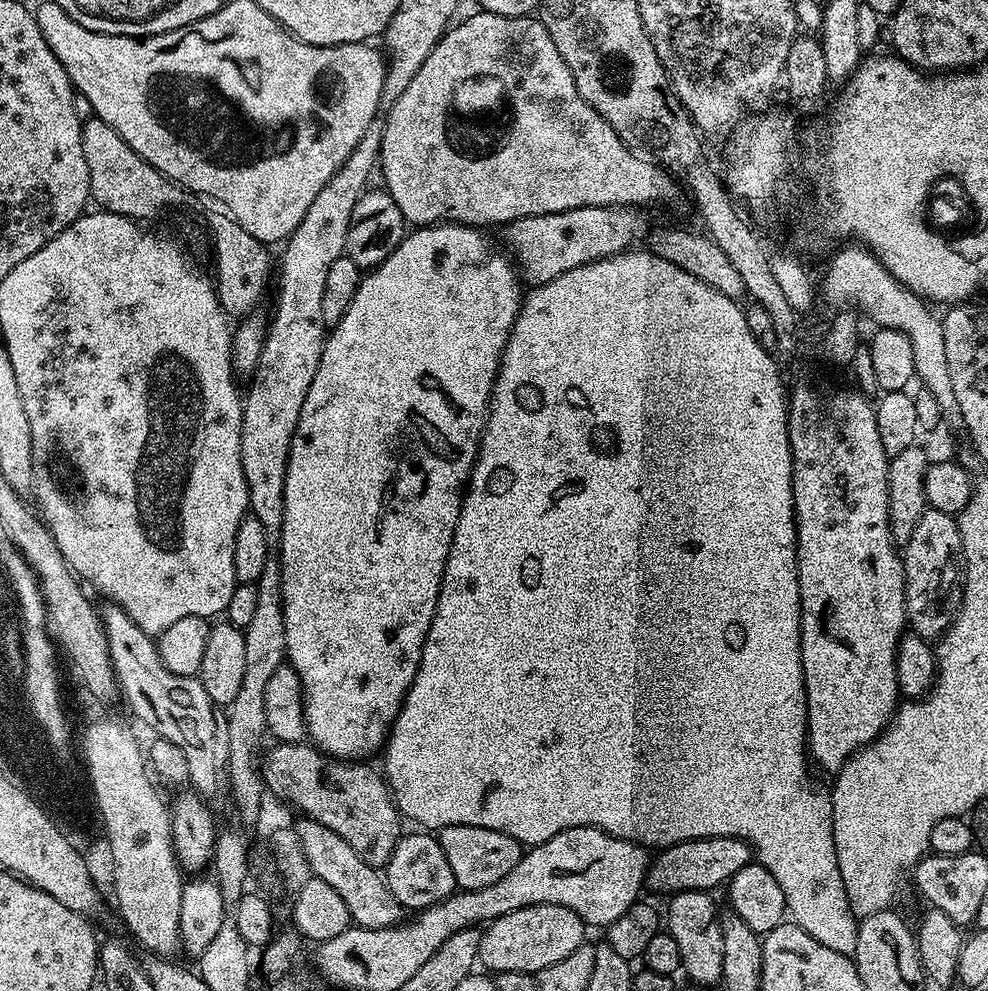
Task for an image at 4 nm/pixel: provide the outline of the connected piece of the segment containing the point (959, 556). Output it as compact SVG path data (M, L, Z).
M925 509L923 518L914 528L906 544L902 548L904 568L904 601L907 614L905 616L909 629L922 639L932 642L939 639L951 627L961 601L960 581L962 578L963 548L959 521L944 511Z

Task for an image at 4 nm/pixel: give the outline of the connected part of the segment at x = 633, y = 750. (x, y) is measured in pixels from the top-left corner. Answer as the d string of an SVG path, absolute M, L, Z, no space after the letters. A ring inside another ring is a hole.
M629 250L629 251L627 251L627 252L619 252L619 253L618 253L618 254L614 254L614 255L613 255L613 256L607 256L607 257L606 257L606 258L602 258L602 259L601 259L601 260L595 260L595 261L594 261L594 262L590 262L590 263L589 263L589 264L583 264L583 265L582 265L582 266L578 266L578 267L577 267L577 268L575 268L575 269L574 269L574 270L566 270L566 274L562 274L562 275L561 275L561 276L559 276L559 277L558 277L558 278L554 278L554 279L553 279L553 280L551 280L551 281L550 281L550 282L546 282L546 283L545 283L545 284L537 284L537 285L535 285L535 287L533 287L533 288L532 288L532 289L531 289L531 291L532 291L532 293L530 293L530 294L529 294L529 296L528 296L528 293L527 293L527 295L525 295L525 296L524 296L524 297L523 297L523 300L522 300L522 303L521 303L521 306L520 306L520 313L518 313L518 315L517 315L517 316L516 316L516 321L515 321L515 322L514 322L514 326L513 326L513 327L512 327L512 331L511 331L511 332L509 332L509 333L508 333L508 341L507 341L507 342L506 342L506 346L505 346L505 347L504 347L504 352L503 352L503 353L502 353L502 355L501 355L501 356L500 356L500 369L498 369L498 370L497 370L497 372L496 372L496 381L495 381L495 382L494 382L494 386L493 386L493 387L492 387L492 398L491 398L491 400L489 400L489 402L488 402L488 418L487 418L487 420L485 420L485 422L484 422L484 431L483 431L483 432L481 432L481 434L480 434L480 451L479 451L479 452L477 452L477 453L476 453L476 463L475 463L475 464L473 464L473 466L472 466L472 475L471 475L471 476L469 476L469 477L468 477L468 482L467 482L467 485L466 485L466 491L465 491L465 493L464 493L464 495L463 495L463 497L462 497L462 499L461 499L461 502L460 502L460 513L459 513L459 514L458 514L458 526L457 526L457 527L456 527L456 529L455 529L455 530L454 530L454 538L453 538L453 539L452 539L452 545L451 545L451 546L450 546L450 554L449 554L449 555L448 555L448 561L447 561L447 562L446 562L446 570L445 570L445 571L444 571L444 577L443 577L443 578L442 578L442 586L441 586L441 587L440 587L440 593L439 593L439 594L438 594L438 606L437 606L437 607L436 607L436 613L435 613L435 614L434 614L434 618L433 618L433 619L432 619L432 625L431 625L431 626L430 626L430 630L429 630L429 631L428 631L428 637L427 637L427 638L426 638L426 642L425 642L425 643L424 643L424 649L423 649L423 650L422 650L422 658L421 658L421 659L420 659L420 669L419 669L419 670L418 670L418 671L417 671L417 672L416 672L416 677L415 677L415 678L414 678L414 682L413 682L413 683L412 683L412 685L411 685L411 686L410 686L410 690L409 690L409 691L408 691L408 693L407 693L407 694L406 694L406 698L405 698L405 699L404 699L404 705L402 705L402 706L401 706L401 707L400 707L400 712L399 712L399 714L397 714L397 715L396 715L396 720L395 720L395 721L394 721L394 723L392 723L392 730L391 730L391 732L389 732L389 733L388 733L388 738L387 738L387 741L386 741L386 743L385 743L385 745L384 745L384 747L383 747L383 749L382 749L382 757L383 757L383 756L384 756L384 768L383 768L383 767L382 767L382 772L383 772L383 775L384 775L384 776L385 776L385 777L386 777L386 783L387 783L387 785L388 785L388 787L389 787L389 789L390 789L390 791L391 791L391 793L392 793L392 798L393 798L393 801L394 801L394 803L395 803L395 805L396 805L396 807L397 807L397 809L398 809L398 811L399 811L399 813L400 813L400 815L401 815L401 817L403 817L403 819L404 819L404 820L405 820L405 821L408 821L408 820L413 820L413 822L414 822L414 823L416 823L416 824L413 824L413 825L416 825L416 826L419 826L419 827L420 827L420 828L421 828L421 829L424 829L424 830L439 830L439 829L441 829L441 828L445 828L445 827L446 827L446 826L458 826L458 825L459 825L459 824L461 824L461 825L462 825L462 826L482 826L482 827L483 827L483 828L485 828L485 829L486 829L486 830L498 830L498 831L499 831L499 832L501 832L501 833L502 833L502 834L510 834L510 838L514 838L514 839L515 839L515 840L517 840L517 842L518 842L518 843L519 843L519 844L521 844L521 846L531 846L531 845L534 845L534 844L541 844L541 843L542 843L542 842L546 842L546 841L547 841L547 840L549 840L549 839L550 839L550 838L554 838L554 834L562 834L562 830L570 830L570 829L571 829L571 828L600 828L600 829L602 829L602 831L603 831L603 832L608 832L608 833L609 833L609 834L611 834L611 836L617 836L617 837L618 837L618 838L622 838L622 839L623 839L623 840L632 840L632 841L633 841L633 842L635 842L635 844L642 844L642 845L644 845L644 847L645 847L645 848L647 848L647 849L649 849L649 850L663 850L663 849L666 849L666 848L669 848L669 847L670 847L670 846L671 846L671 845L672 845L672 844L681 844L681 843L682 843L682 842L686 842L686 841L687 841L687 840L697 840L697 839L698 839L698 838L738 838L738 839L739 839L739 840L745 840L745 842L747 842L747 844L748 844L748 845L750 845L750 847L752 847L752 850L753 850L753 853L754 853L754 856L755 856L755 859L756 859L756 860L757 860L757 861L758 861L758 862L759 862L759 863L760 863L760 864L761 864L761 866L763 866L763 867L764 867L764 868L765 868L765 869L766 869L766 870L770 870L770 874L774 874L774 878L775 878L775 880L776 880L776 881L777 881L777 882L778 882L778 886L782 886L782 894L783 894L783 895L784 895L784 897L785 897L785 898L786 898L786 912L787 912L787 915L788 915L788 916L789 916L789 917L791 917L791 919L792 919L792 920L793 920L793 921L794 921L794 922L795 922L795 923L796 923L796 924L797 924L797 925L798 925L798 926L799 926L799 928L801 928L801 929L802 929L802 930L806 930L806 934L810 934L810 938L814 938L814 939L815 939L815 940L817 940L817 941L818 941L818 942L822 942L822 946L830 946L830 950L838 950L838 954L842 954L842 955L843 955L843 956L852 956L852 955L853 955L853 952L854 952L854 917L853 917L853 915L852 915L852 911L851 911L851 910L850 910L850 902L849 902L849 901L848 901L848 899L847 899L847 898L846 898L846 886L842 886L842 874L841 874L841 873L840 873L840 871L839 871L839 870L838 870L838 854L837 854L837 853L836 853L836 851L835 851L835 850L834 850L834 822L833 822L833 821L832 821L832 797L831 797L831 795L830 795L830 792L829 792L829 789L828 789L828 788L827 788L827 787L825 787L825 788L819 788L819 786L818 786L818 785L816 785L816 784L815 784L815 782L814 782L814 781L812 781L812 776L811 776L811 774L810 774L810 773L808 773L808 768L809 768L809 769L810 769L810 757L809 757L809 755L808 755L808 703L807 703L807 702L806 702L806 690L805 690L805 689L804 689L804 671L803 671L803 670L802 670L802 654L801 654L801 653L800 653L800 587L799 587L799 586L798 586L798 570L797 570L797 569L796 569L796 561L797 561L797 558L796 558L796 509L795 509L795 508L793 508L793 507L792 507L792 451L791 451L791 450L790 450L790 442L789 442L789 441L788 441L788 402L787 402L787 399L786 399L786 388L785 388L785 392L784 392L784 384L783 384L783 382L782 382L782 381L780 381L780 372L779 372L779 371L781 371L781 369L780 369L780 368L779 368L779 367L778 367L778 364L777 364L777 361L776 361L776 360L775 360L775 359L774 359L774 356L773 356L773 353L772 353L772 352L771 352L771 351L769 351L769 349L767 349L767 348L763 348L763 347L762 347L762 346L758 346L758 342L757 342L757 341L756 341L756 339L755 339L755 338L754 338L754 334L750 334L750 326L746 326L746 318L745 318L745 317L744 317L744 313L745 313L745 309L744 309L744 308L743 308L743 307L741 307L741 305L740 305L740 304L739 304L739 303L737 303L737 301L734 301L734 300L731 300L731 299L730 299L730 298L728 298L728 297L727 297L727 296L726 296L726 294L722 294L722 293L721 293L721 292L719 292L719 291L718 291L718 290L716 290L716 289L715 289L715 288L714 288L714 286L710 286L710 285L709 285L709 284L707 284L707 283L706 283L706 282L704 282L704 281L702 281L702 280L699 280L699 279L698 279L698 278L696 278L696 277L695 277L695 276L694 276L694 274L688 274L688 273L687 273L687 272L686 272L686 270L682 270L682 269L681 269L681 268L679 268L679 267L678 267L678 266L676 266L676 265L675 265L675 264L674 264L674 262L668 262L668 261L667 261L667 260L666 260L666 258L662 258L662 257L661 257L661 256L655 256L655 255L654 255L654 253L653 253L653 252L649 252L649 251L647 251L647 250L641 250L641 252L636 252L636 251L637 251L637 250Z

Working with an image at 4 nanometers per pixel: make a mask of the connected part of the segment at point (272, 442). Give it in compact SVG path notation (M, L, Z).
M379 123L373 124L364 131L362 138L358 142L358 146L354 146L354 150L350 154L350 158L346 158L346 162L342 162L340 169L334 174L334 178L330 178L330 182L326 182L326 186L322 186L322 190L318 190L318 198L314 198L314 202L310 202L310 210L306 210L306 218L302 218L302 222L298 222L298 226L292 231L292 235L288 237L283 245L284 253L278 256L278 276L280 272L280 281L276 284L276 309L272 312L272 320L267 321L266 331L264 334L264 345L262 346L262 354L258 358L255 368L250 373L252 385L249 386L248 392L243 397L242 403L244 413L242 414L242 434L240 435L240 453L242 454L242 474L246 478L246 486L248 487L248 506L250 515L258 518L258 522L262 522L262 526L266 526L266 538L269 545L276 546L280 543L280 527L282 526L282 514L284 513L284 487L286 486L286 462L290 454L290 446L294 438L294 430L298 426L298 418L302 414L302 402L306 402L306 390L310 390L310 382L314 382L314 374L318 370L318 362L320 355L324 349L324 341L326 339L326 325L322 322L322 293L326 287L326 274L330 270L330 266L336 261L339 256L345 255L344 247L346 246L346 234L350 230L350 218L354 214L354 206L358 202L358 198L369 187L368 179L372 176L372 171L377 171L380 163L380 143L382 142L383 127Z

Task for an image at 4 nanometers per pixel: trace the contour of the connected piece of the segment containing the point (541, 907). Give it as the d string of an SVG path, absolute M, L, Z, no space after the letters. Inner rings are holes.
M539 904L526 906L522 910L514 910L502 918L491 921L483 929L480 937L481 965L485 964L489 973L495 974L506 970L535 973L542 966L554 966L562 958L574 954L578 946L585 943L586 925L574 910L566 910L566 906L557 904Z

